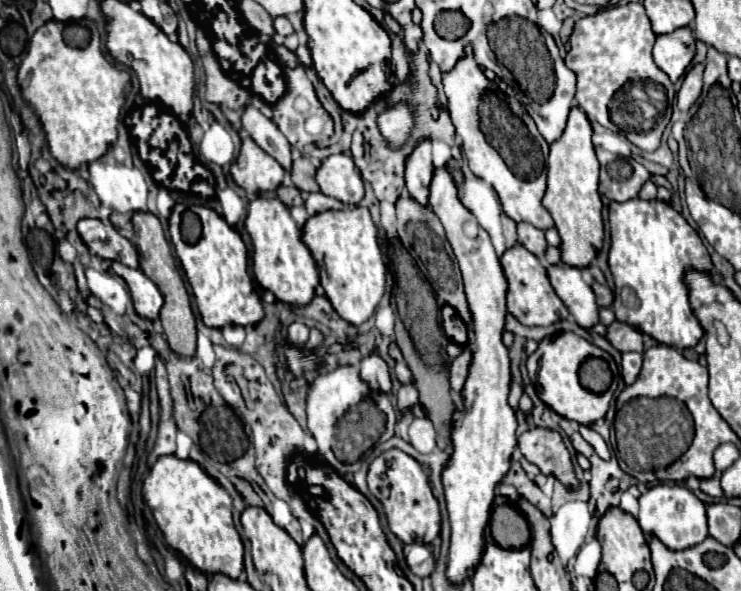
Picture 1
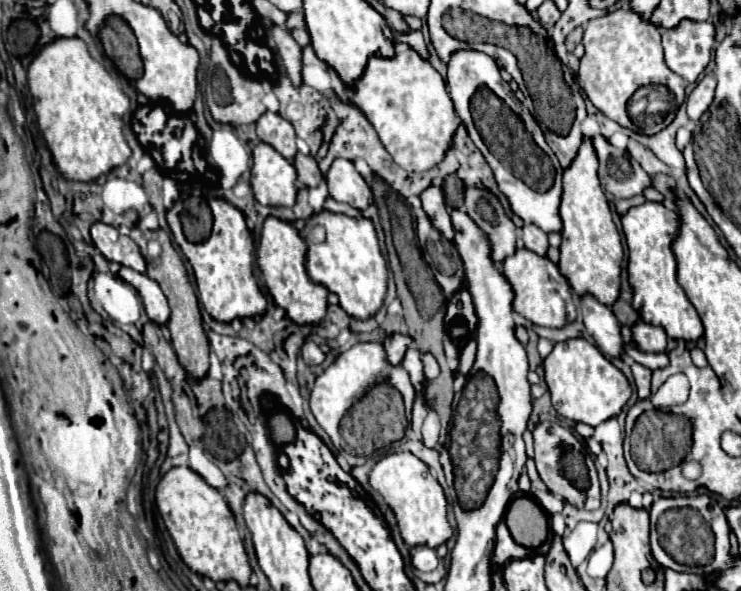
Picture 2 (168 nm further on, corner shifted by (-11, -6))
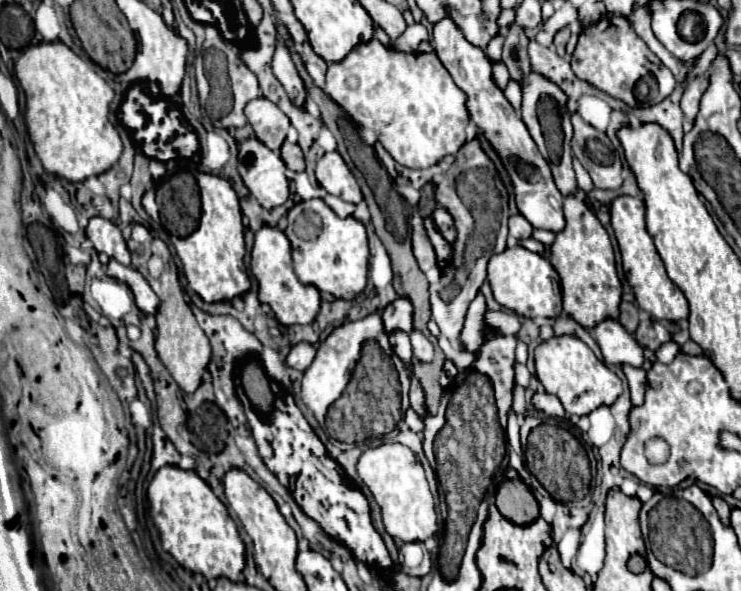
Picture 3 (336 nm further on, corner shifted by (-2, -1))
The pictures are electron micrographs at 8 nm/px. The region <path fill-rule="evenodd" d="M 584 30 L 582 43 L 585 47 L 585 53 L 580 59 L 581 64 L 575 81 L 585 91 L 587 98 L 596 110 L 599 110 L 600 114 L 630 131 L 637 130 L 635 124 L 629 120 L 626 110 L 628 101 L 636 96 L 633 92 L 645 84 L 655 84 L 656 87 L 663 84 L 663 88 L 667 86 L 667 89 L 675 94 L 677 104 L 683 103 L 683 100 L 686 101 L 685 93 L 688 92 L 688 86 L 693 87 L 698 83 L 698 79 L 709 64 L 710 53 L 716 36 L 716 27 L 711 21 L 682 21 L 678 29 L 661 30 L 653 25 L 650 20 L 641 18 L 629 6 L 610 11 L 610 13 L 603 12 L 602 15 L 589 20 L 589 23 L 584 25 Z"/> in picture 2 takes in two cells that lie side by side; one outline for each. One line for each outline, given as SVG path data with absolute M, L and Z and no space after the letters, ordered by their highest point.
M628 6L620 10L610 11L610 13L603 12L602 15L589 20L589 23L584 25L584 30L582 43L585 47L585 53L583 58L580 59L581 64L575 81L585 91L587 98L595 106L596 110L599 110L600 114L605 115L606 118L623 128L628 128L630 131L637 130L635 124L629 120L626 110L628 107L627 103L630 99L635 98L636 94L633 94L633 92L639 86L645 86L645 84L655 84L656 87L663 84L663 88L667 86L667 89L675 94L677 104L683 103L683 100L686 101L687 83L678 74L668 69L667 64L665 64L662 31L653 25L650 20L641 18L637 12Z
M682 21L678 29L661 30L665 64L689 87L698 83L709 64L715 30L711 21Z

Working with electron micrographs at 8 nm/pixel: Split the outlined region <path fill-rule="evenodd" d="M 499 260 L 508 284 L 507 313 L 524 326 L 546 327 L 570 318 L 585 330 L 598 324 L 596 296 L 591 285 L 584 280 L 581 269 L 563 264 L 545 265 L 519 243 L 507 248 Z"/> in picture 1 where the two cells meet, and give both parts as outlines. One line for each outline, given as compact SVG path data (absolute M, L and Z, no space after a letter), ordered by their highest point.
M517 243L511 248L507 248L499 260L508 284L507 313L511 314L513 318L528 327L546 327L554 322L570 319L568 308L557 296L552 283L550 283L546 265L532 252Z
M546 265L550 283L568 308L570 318L585 330L599 322L599 307L591 285L584 280L581 269L567 265Z

